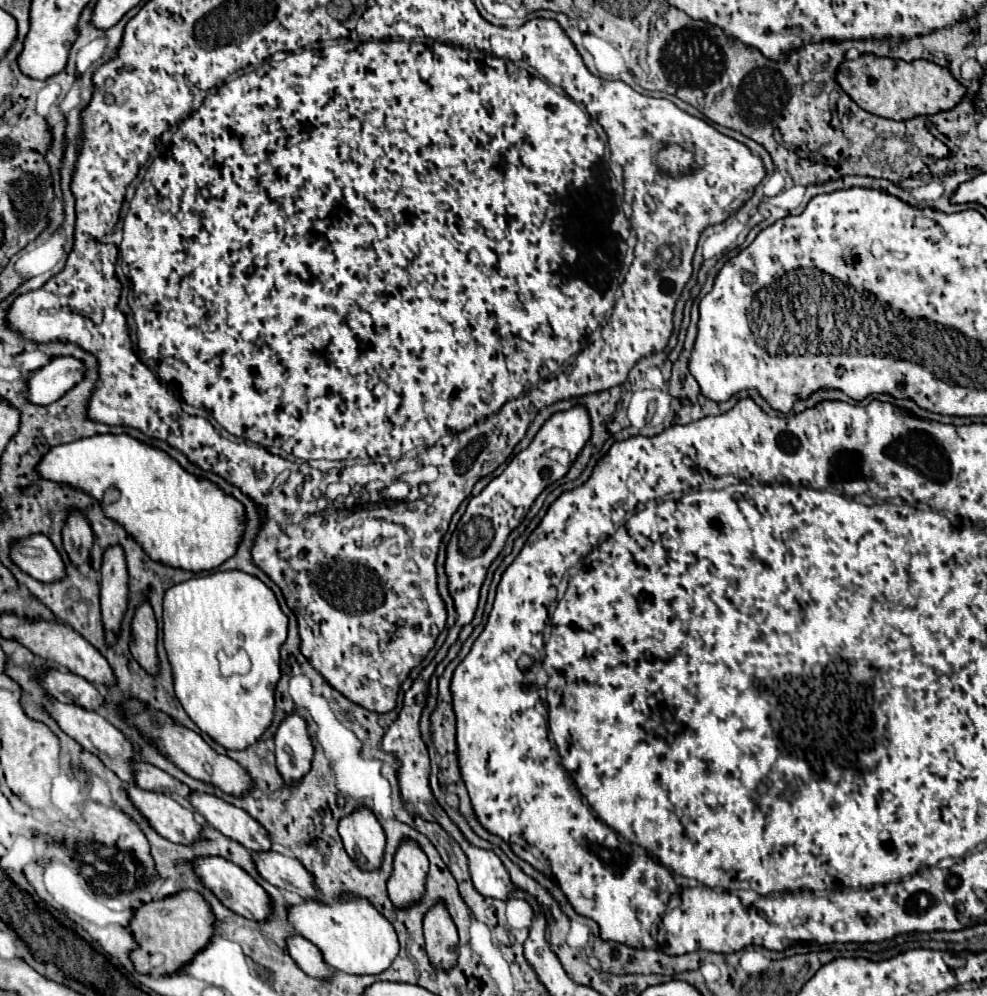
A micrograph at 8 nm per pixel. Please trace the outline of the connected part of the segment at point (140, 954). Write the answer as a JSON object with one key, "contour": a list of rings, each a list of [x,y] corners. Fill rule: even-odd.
{"contour":[[[190,889],[142,905],[128,925],[140,945],[136,951],[130,953],[136,971],[152,977],[172,975],[180,971],[188,965],[188,961],[192,961],[196,953],[200,953],[200,949],[208,945],[214,933],[214,923],[216,917],[212,917],[212,907],[208,905],[208,901],[204,901],[200,893]],[[156,957],[160,957],[160,965],[156,965]]]}

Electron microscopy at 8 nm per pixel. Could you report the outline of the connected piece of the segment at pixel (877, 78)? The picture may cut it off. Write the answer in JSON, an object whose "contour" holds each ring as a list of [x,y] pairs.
{"contour":[[[860,55],[854,61],[844,61],[838,69],[836,81],[842,89],[868,113],[906,121],[918,115],[936,115],[940,111],[954,109],[966,95],[966,87],[952,77],[946,67],[932,61],[900,61],[900,59],[880,59],[874,55]]]}

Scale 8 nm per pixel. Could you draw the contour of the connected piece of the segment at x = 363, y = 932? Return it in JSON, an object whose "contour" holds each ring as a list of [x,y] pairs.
{"contour":[[[344,895],[338,903],[306,901],[288,911],[288,921],[324,955],[324,961],[338,971],[352,975],[378,975],[386,971],[398,955],[398,937],[388,923],[366,899]]]}

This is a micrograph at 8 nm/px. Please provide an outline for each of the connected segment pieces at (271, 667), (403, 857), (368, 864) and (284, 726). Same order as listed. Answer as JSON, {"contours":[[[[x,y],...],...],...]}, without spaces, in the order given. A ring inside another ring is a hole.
{"contours":[[[[236,569],[234,571],[214,571],[214,573],[208,573],[208,575],[192,577],[188,581],[178,583],[178,585],[172,585],[172,589],[168,589],[168,593],[164,595],[164,617],[162,619],[164,619],[164,647],[166,647],[166,653],[168,653],[168,661],[172,665],[174,691],[176,691],[178,701],[182,703],[184,711],[188,713],[188,717],[200,727],[202,733],[210,735],[216,743],[220,743],[226,749],[246,749],[248,745],[256,743],[262,737],[262,733],[268,729],[268,725],[272,723],[272,717],[274,717],[274,689],[276,689],[276,683],[280,681],[280,645],[284,645],[286,631],[288,631],[288,617],[282,613],[274,591],[266,583],[262,583],[258,577],[254,577],[250,573],[236,571]],[[224,649],[234,649],[234,653],[238,649],[244,649],[250,655],[250,661],[252,661],[250,673],[246,673],[242,677],[222,677],[222,673],[218,669],[216,653],[224,651]]],[[[404,839],[394,855],[392,875],[388,879],[388,897],[396,907],[416,903],[424,893],[428,857],[412,839]]],[[[358,807],[350,815],[340,819],[338,833],[344,841],[344,849],[362,869],[376,869],[382,863],[384,831],[376,815],[368,807]]],[[[298,713],[284,717],[274,735],[274,745],[276,767],[282,777],[290,781],[302,779],[310,769],[314,747],[308,737],[308,725]]]]}

